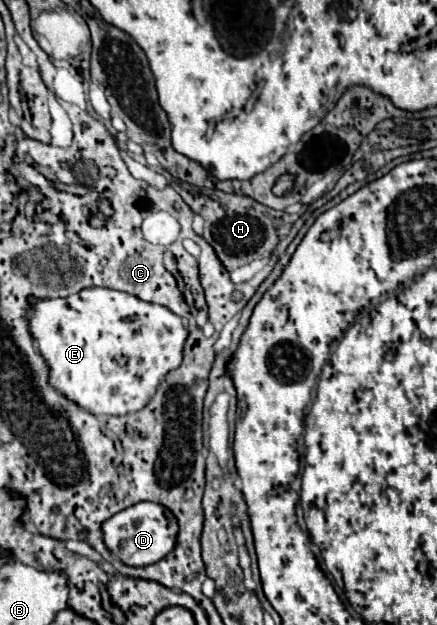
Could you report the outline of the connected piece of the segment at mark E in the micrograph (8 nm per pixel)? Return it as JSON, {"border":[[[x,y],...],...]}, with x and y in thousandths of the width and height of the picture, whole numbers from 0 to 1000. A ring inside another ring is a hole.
{"border":[[[195,461],[153,477],[80,480],[66,506],[66,525],[80,547],[117,589],[117,614],[217,666],[277,666],[323,656],[355,630],[368,605],[410,589],[419,576],[419,554],[432,538],[419,509],[368,486],[327,483],[291,467],[249,461]]]}

